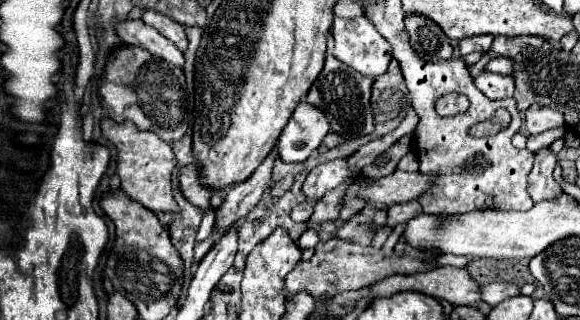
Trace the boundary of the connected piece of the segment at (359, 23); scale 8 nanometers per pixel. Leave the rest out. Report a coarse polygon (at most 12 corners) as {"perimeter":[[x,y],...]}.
{"perimeter":[[366,17],[334,19],[332,55],[378,77],[390,43]]}

